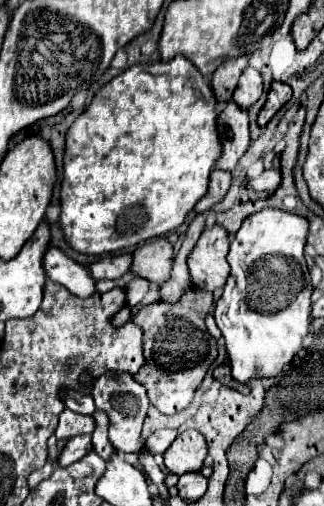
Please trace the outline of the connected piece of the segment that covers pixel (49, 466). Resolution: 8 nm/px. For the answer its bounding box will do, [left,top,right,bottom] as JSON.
[28,457,54,489]

